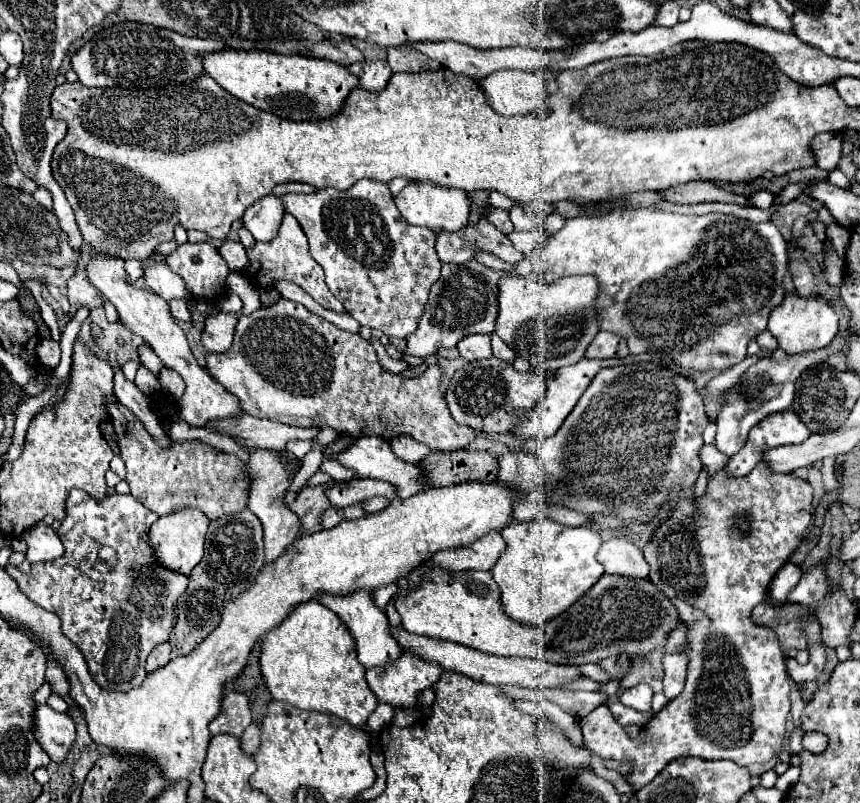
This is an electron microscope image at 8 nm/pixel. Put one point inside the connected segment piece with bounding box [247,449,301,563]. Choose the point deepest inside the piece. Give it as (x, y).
(270, 478)

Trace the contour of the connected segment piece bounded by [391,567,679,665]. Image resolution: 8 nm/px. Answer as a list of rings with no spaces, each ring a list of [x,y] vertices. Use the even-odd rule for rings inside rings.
[[[427,567],[417,589],[409,587],[407,577],[397,579],[397,587],[399,591],[391,601],[401,615],[401,625],[409,633],[461,643],[489,655],[531,657],[559,665],[597,663],[601,657],[613,653],[629,653],[629,657],[649,653],[679,623],[671,601],[649,579],[637,581],[603,575],[577,605],[543,627],[517,625],[501,613],[499,589],[491,571],[451,573],[441,567]]]

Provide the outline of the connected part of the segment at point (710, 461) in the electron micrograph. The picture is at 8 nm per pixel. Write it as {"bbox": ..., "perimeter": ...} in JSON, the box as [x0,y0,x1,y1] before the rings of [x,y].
{"bbox":[699,445,729,479],"perimeter":[[[703,445],[703,447],[699,449],[699,457],[701,457],[703,467],[705,467],[707,473],[709,473],[709,479],[711,479],[719,469],[723,469],[725,459],[729,459],[729,457],[725,457],[723,453],[719,453],[715,445]]]}

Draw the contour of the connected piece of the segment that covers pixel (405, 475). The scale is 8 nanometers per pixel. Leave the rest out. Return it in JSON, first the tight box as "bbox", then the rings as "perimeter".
{"bbox":[335,437,429,499],"perimeter":[[[361,437],[353,443],[353,449],[347,449],[345,453],[341,453],[341,457],[335,457],[339,459],[341,463],[345,463],[347,467],[355,469],[359,477],[375,477],[375,479],[381,479],[381,481],[387,481],[391,483],[395,489],[397,489],[397,497],[399,499],[409,499],[421,491],[425,491],[425,487],[429,485],[427,481],[427,471],[423,465],[419,463],[407,463],[403,459],[399,459],[389,443],[381,437]]]}

